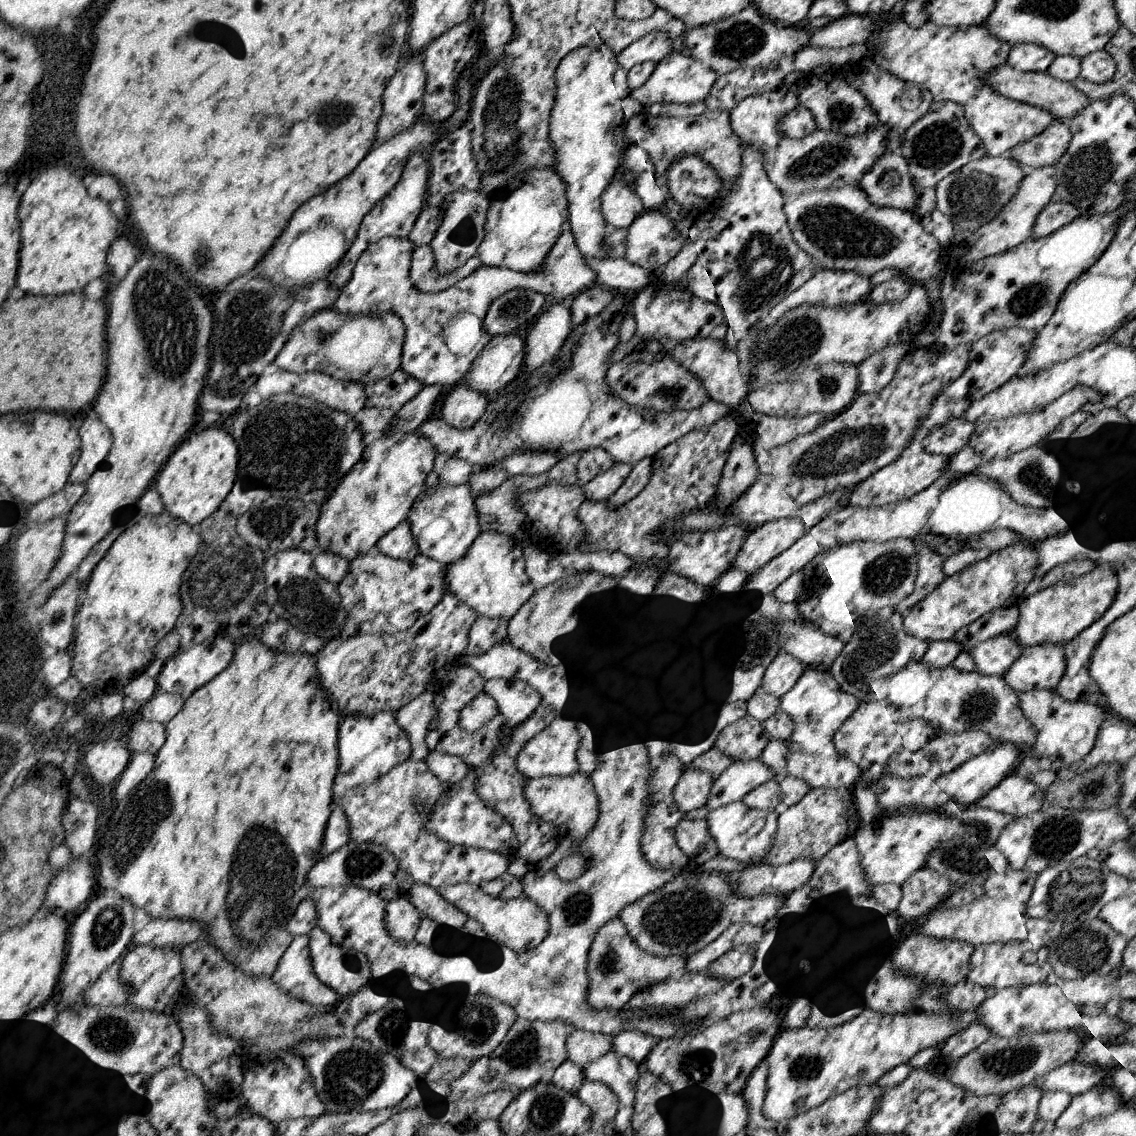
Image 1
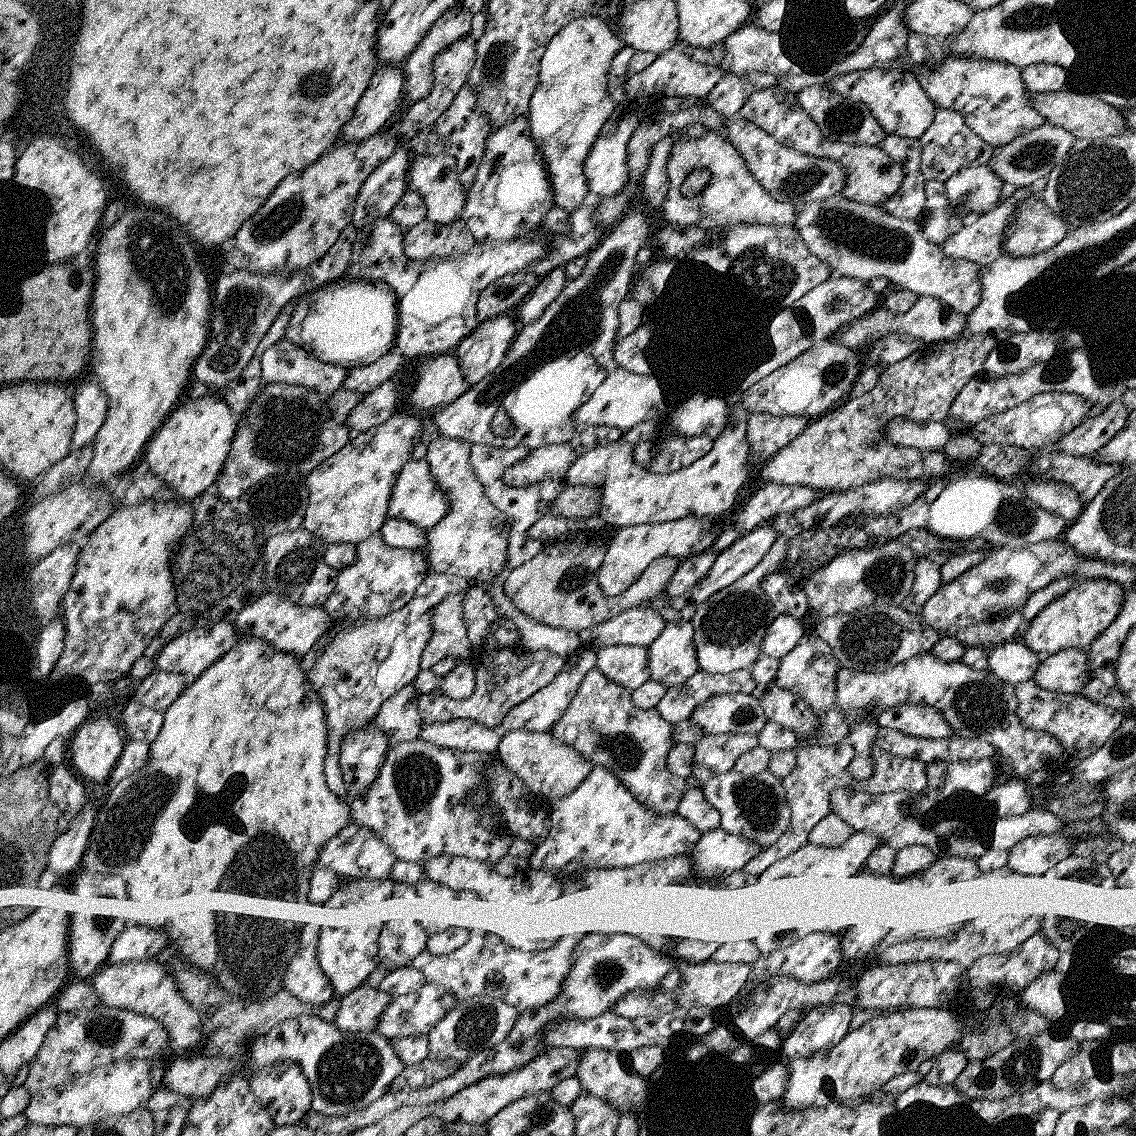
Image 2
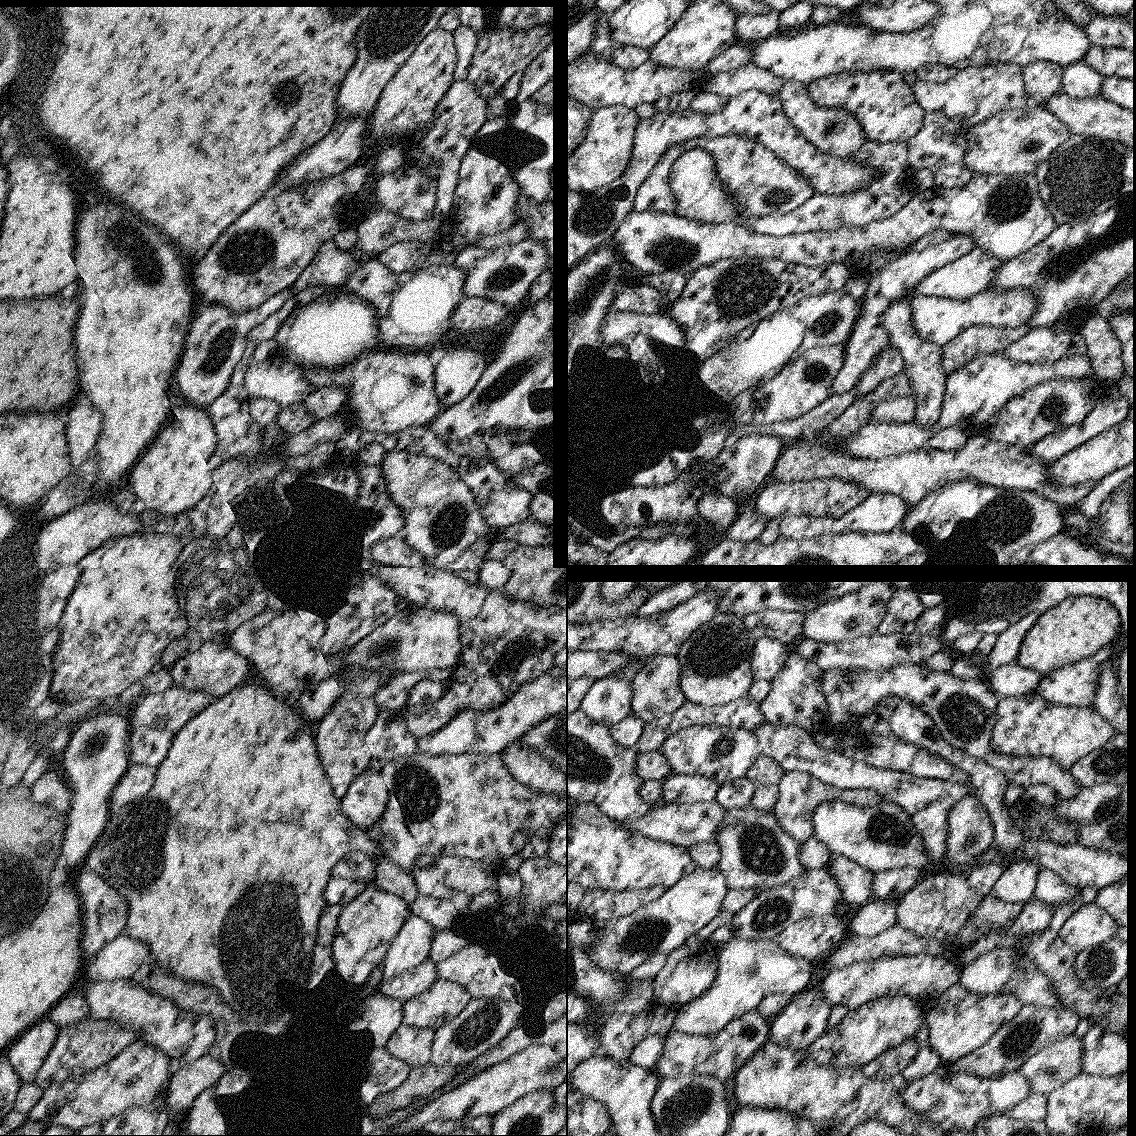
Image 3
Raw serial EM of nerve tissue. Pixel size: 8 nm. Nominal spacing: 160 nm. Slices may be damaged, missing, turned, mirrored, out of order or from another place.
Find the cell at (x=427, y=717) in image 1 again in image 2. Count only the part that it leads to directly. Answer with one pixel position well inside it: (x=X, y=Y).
(x=399, y=716)

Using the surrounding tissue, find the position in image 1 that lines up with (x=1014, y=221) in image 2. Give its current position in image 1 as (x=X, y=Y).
(x=1008, y=216)

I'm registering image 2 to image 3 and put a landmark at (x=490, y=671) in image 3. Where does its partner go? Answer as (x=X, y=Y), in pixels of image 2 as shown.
(x=497, y=661)

